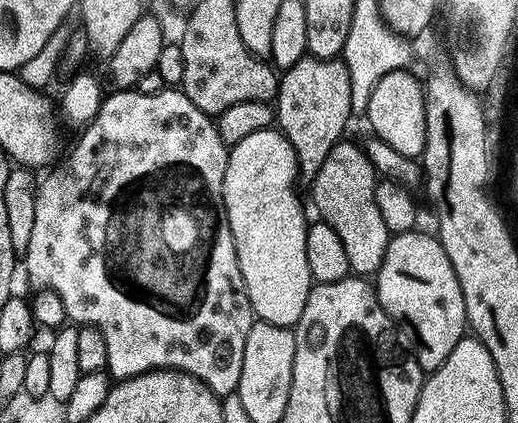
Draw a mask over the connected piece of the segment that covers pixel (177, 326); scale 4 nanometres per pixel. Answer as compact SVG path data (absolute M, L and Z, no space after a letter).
M158 88L152 94L142 94L142 89L115 90L99 103L90 122L82 127L79 139L71 150L64 166L56 165L47 179L38 183L33 215L33 232L29 239L25 261L27 278L32 287L52 290L61 296L65 312L72 323L95 326L105 336L107 373L112 379L122 380L144 374L150 370L179 370L182 374L201 380L214 394L226 396L238 391L241 380L241 360L245 356L245 339L249 337L251 323L256 321L251 301L241 276L237 248L223 203L223 181L227 167L228 147L223 145L218 125L212 115L201 112L179 88Z

